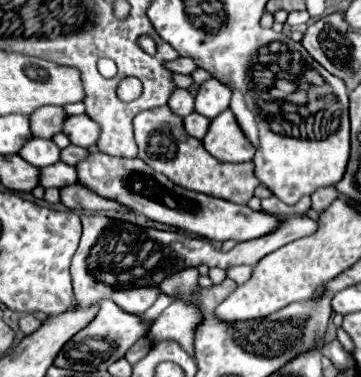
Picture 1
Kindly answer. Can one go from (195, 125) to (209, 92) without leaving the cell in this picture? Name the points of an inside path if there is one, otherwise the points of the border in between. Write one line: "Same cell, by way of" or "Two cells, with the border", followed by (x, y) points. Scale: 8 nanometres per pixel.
Two cells, with the border (195, 112), (200, 113), (200, 115), (204, 115), (204, 117), (209, 117), (211, 120)

